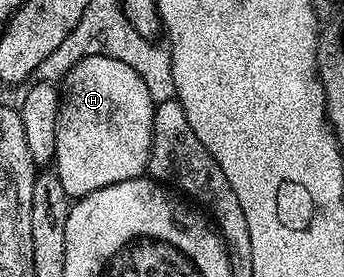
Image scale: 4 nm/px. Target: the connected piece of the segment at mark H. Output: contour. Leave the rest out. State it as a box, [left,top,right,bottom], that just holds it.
[52,56,155,200]

